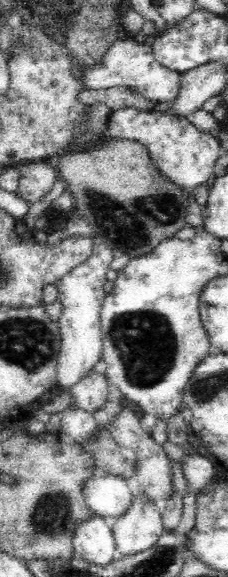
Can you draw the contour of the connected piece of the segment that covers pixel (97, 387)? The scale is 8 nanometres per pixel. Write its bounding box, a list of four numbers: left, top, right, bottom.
[70,366,109,415]

